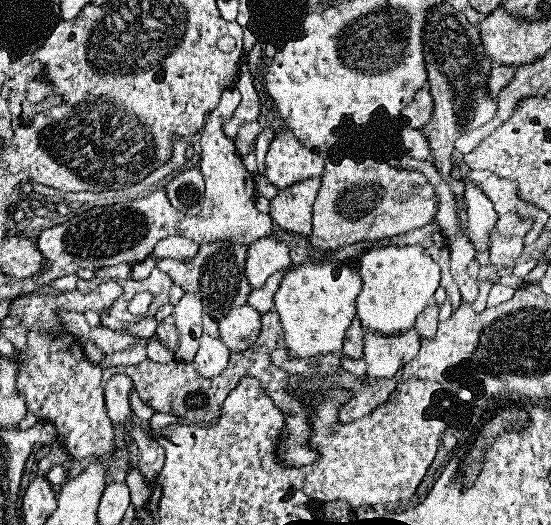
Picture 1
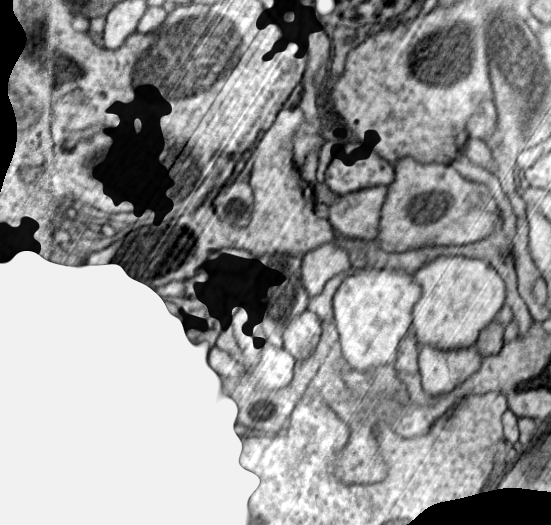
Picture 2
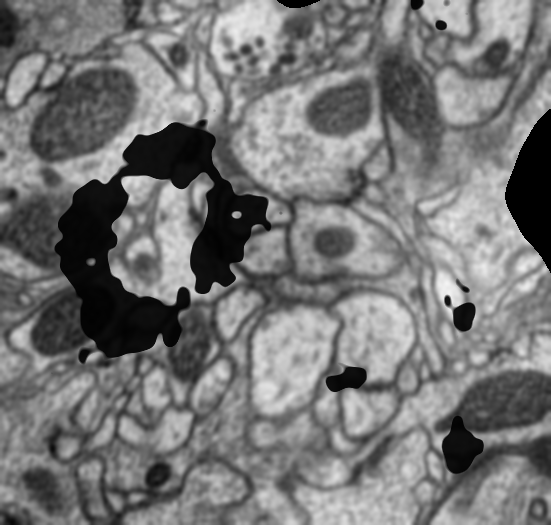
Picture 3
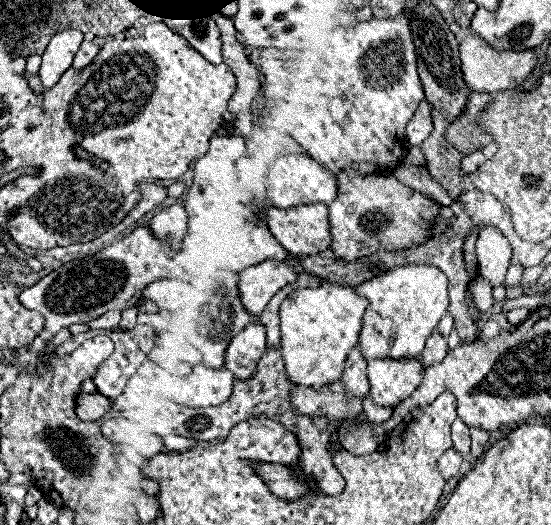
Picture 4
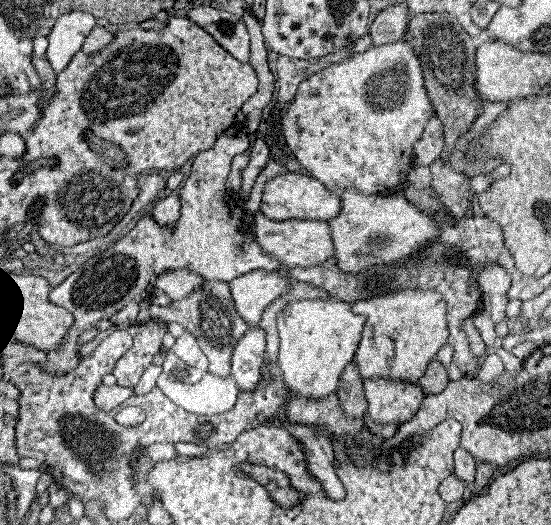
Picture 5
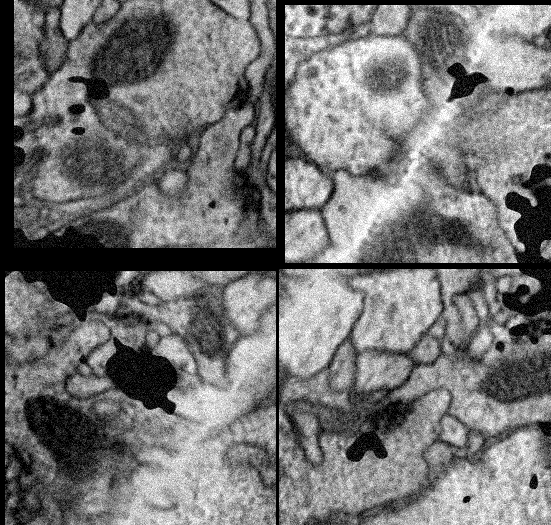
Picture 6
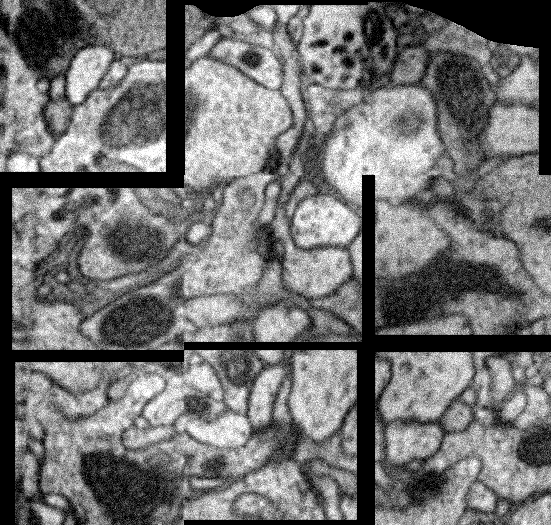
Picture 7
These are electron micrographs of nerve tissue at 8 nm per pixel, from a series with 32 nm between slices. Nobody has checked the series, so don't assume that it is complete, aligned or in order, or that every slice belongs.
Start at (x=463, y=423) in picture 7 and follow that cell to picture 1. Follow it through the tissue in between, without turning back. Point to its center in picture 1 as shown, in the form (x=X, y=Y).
(x=426, y=325)

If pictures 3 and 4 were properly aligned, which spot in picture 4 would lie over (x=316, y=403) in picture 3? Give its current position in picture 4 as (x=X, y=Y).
(x=347, y=372)

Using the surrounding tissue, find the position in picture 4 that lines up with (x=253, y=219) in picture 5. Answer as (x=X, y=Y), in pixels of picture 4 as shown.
(x=262, y=208)

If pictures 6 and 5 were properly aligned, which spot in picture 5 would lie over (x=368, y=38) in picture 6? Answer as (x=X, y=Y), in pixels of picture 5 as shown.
(x=366, y=52)

